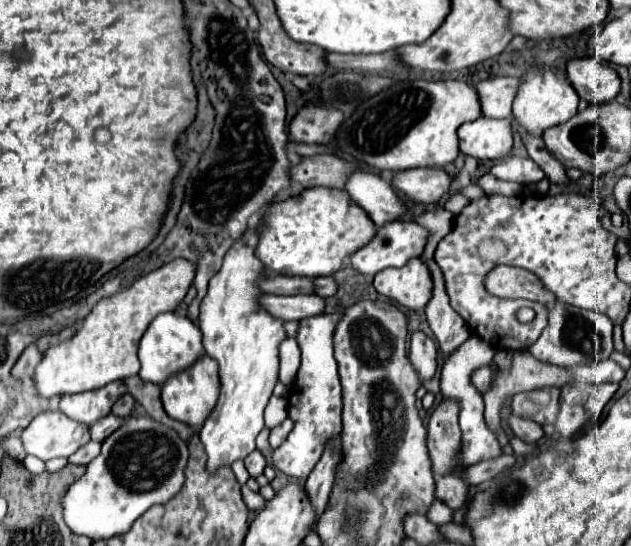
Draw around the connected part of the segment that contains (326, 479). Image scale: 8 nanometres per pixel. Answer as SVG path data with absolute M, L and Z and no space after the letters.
M326 447L324 455L316 463L316 467L312 469L310 477L306 479L306 491L308 491L310 503L316 509L316 519L326 509L326 503L328 503L328 497L330 497L330 487L334 483L334 469L336 469L338 461L340 461L338 449Z

